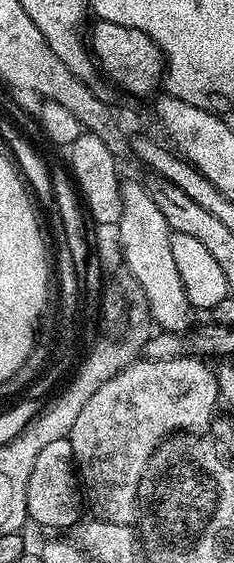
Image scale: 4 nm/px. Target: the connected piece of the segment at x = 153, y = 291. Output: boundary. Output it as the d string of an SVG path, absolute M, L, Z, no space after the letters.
M126 181L121 183L121 188L122 215L118 221L118 227L120 228L120 244L125 269L130 269L131 274L146 293L144 304L150 309L153 325L171 334L182 334L191 329L192 307L188 300L188 292L184 292L184 280L180 280L180 271L176 268L174 257L172 257L172 240L170 239L172 231L168 220L164 220L164 212L156 208L156 200L149 189L145 190L138 182Z

